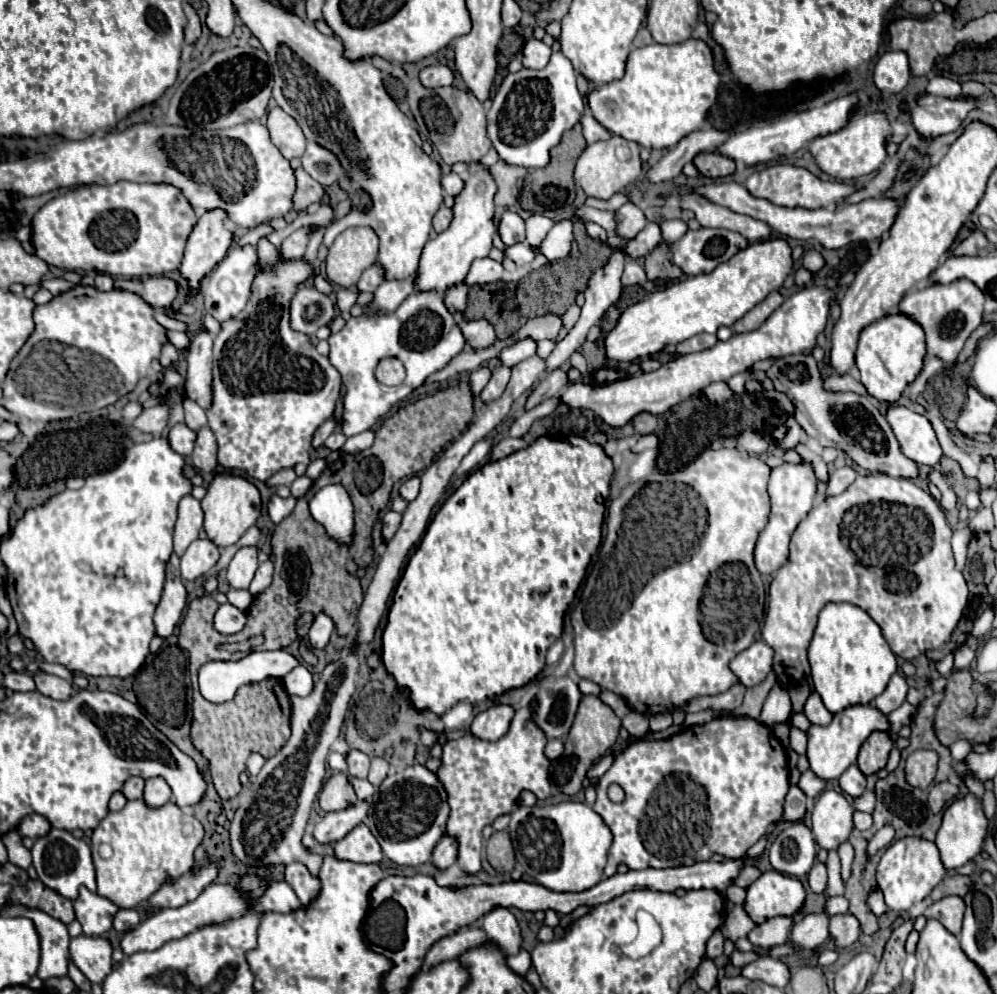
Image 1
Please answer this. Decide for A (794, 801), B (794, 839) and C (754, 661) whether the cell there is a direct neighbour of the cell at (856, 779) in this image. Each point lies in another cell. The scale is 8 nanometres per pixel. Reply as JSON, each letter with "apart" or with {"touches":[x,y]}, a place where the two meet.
{"A":"apart","B":"apart","C":"apart"}

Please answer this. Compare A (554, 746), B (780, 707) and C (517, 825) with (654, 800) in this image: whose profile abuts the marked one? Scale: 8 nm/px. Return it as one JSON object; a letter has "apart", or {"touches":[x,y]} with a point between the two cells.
{"A":"apart","B":{"touches":[764,724]},"C":{"touches":[611,837]}}

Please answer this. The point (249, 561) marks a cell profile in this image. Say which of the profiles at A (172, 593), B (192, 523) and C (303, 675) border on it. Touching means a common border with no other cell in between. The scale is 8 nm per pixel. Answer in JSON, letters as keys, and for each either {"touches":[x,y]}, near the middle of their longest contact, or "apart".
{"A":"apart","B":"apart","C":"apart"}

